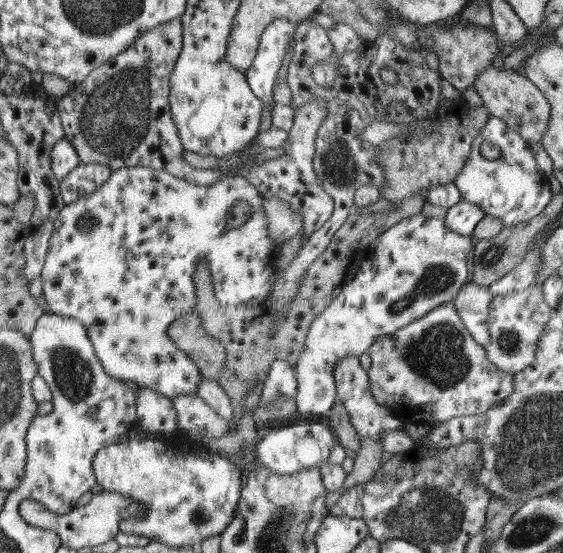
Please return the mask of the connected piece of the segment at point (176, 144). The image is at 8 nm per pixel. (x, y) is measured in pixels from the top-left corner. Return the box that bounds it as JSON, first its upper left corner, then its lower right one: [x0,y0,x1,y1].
[57,17,222,185]

